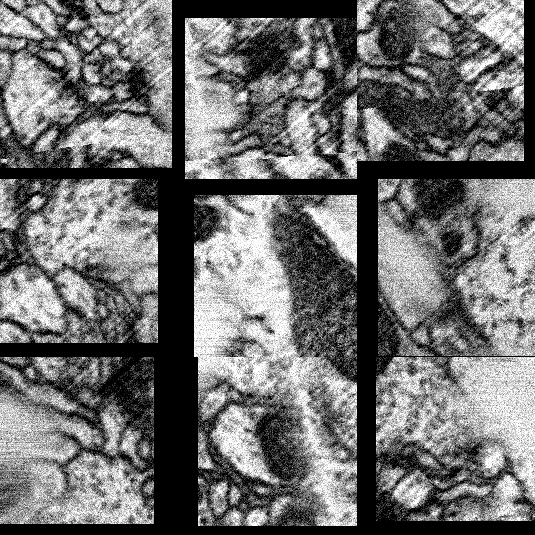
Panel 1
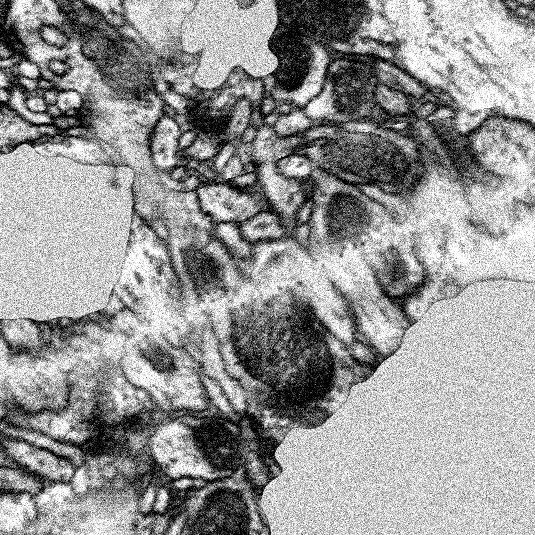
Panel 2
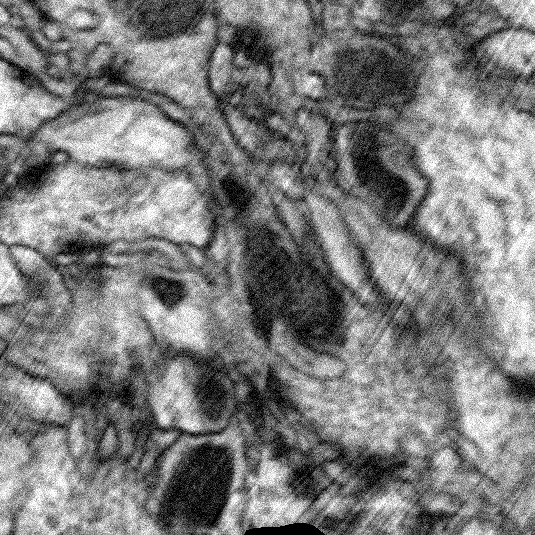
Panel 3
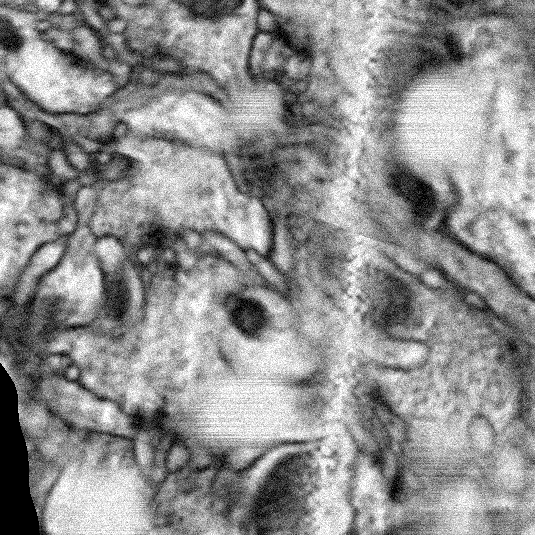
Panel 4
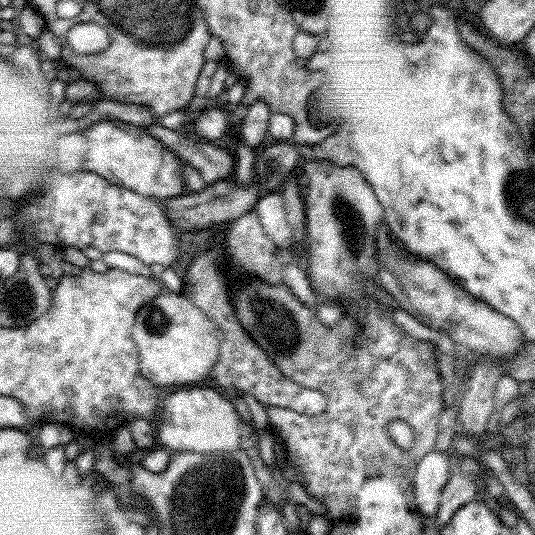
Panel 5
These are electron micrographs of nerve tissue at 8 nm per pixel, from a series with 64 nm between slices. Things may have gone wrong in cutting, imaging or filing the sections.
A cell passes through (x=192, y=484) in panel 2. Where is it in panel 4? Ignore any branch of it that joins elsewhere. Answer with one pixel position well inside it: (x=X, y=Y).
(x=241, y=456)

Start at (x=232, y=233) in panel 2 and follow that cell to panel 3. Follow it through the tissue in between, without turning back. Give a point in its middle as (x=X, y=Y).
(x=286, y=209)

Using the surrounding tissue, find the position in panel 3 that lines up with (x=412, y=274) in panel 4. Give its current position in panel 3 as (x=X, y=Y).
(x=344, y=284)

